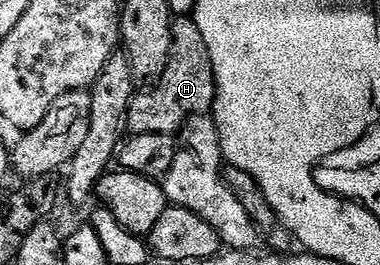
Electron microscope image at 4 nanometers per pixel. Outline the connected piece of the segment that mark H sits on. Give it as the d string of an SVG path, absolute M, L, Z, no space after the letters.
M192 16L173 19L172 53L164 72L149 88L152 88L149 92L137 91L128 107L127 131L132 136L176 134L192 116L206 116L213 111L216 102L214 66L202 30L198 30Z

